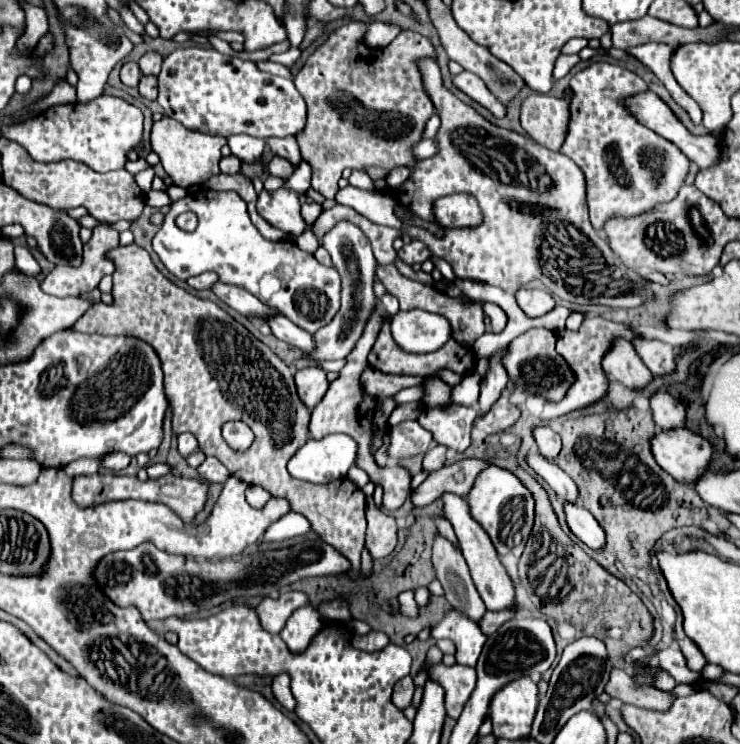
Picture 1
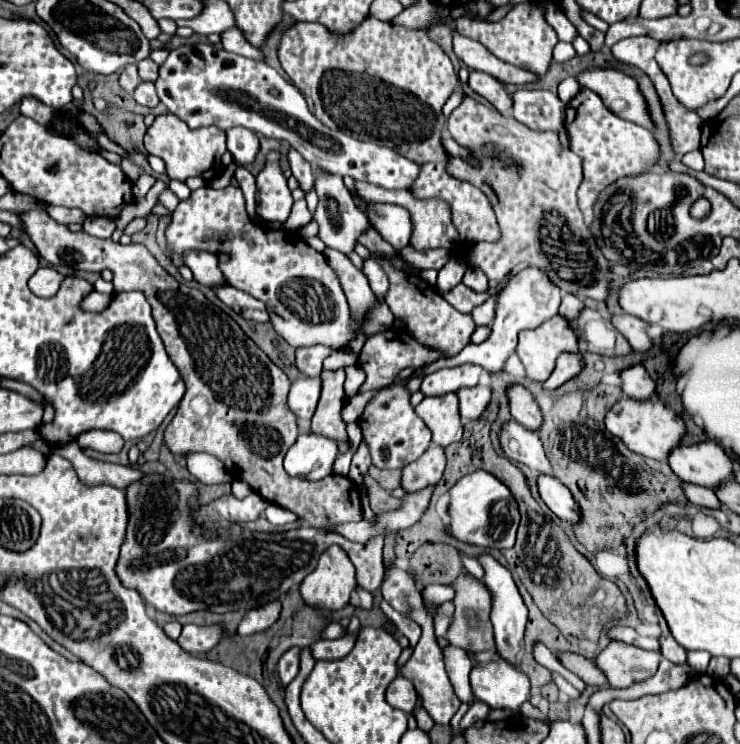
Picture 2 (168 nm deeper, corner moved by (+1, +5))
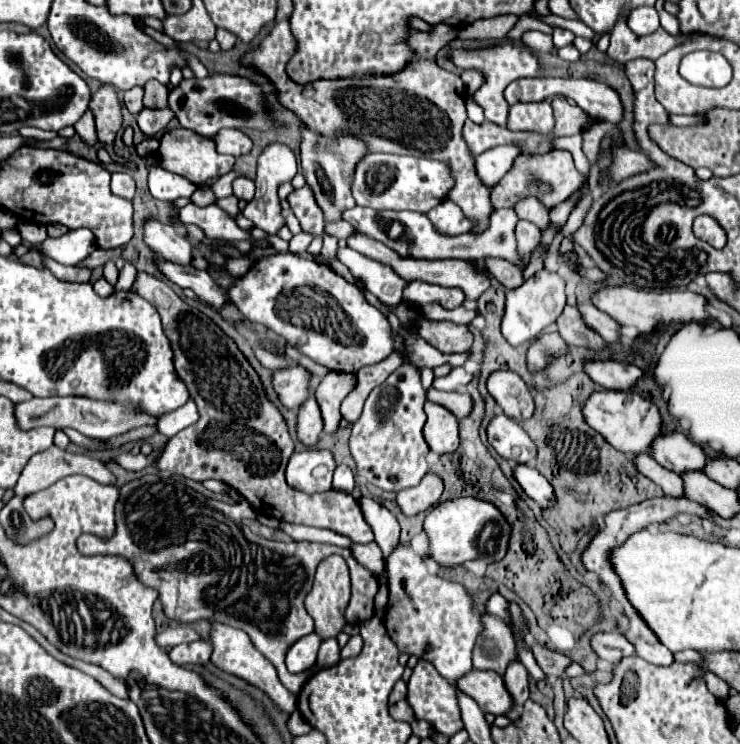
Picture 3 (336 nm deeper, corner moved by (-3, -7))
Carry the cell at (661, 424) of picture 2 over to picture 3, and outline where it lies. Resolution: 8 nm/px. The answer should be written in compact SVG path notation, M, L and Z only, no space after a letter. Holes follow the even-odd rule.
M595 390L587 398L583 406L585 422L599 432L613 448L625 452L625 454L641 454L649 452L649 444L659 436L661 432L661 416L653 402L643 398L641 394L633 390L617 392L617 390Z

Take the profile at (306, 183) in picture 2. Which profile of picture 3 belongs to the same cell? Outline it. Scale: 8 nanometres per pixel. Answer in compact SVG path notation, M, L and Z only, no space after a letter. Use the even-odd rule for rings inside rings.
M303 186L297 192L291 192L287 196L287 200L289 200L293 214L297 216L299 224L301 224L301 230L309 232L313 236L321 236L323 228L325 228L325 220L323 220L321 208L317 208L317 202L313 200L311 188Z

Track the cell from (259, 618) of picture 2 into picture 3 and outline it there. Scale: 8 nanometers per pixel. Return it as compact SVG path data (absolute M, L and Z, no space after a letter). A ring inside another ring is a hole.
M213 620L213 622L211 622L211 640L209 640L209 642L211 642L211 646L213 646L211 662L213 662L219 670L229 672L229 674L233 674L233 676L237 676L237 678L241 678L241 680L245 680L245 682L249 682L249 684L261 688L261 690L273 700L273 704L275 704L279 710L287 712L287 714L291 714L291 712L297 708L297 696L291 694L285 686L281 686L281 682L279 682L279 678L277 678L275 666L251 644L251 640L249 640L249 636L247 636L245 632L241 632L241 630L237 630L237 628L233 628L233 626L227 626L227 624L221 624L221 622L215 622L215 620Z

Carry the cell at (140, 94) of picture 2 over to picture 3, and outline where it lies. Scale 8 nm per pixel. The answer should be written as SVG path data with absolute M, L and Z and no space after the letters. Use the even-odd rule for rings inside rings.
M145 108L137 116L137 124L139 124L139 128L141 128L141 132L145 136L155 136L163 128L167 128L167 124L171 122L173 116L175 114L173 114L171 108L163 108L163 110L149 110L149 108Z

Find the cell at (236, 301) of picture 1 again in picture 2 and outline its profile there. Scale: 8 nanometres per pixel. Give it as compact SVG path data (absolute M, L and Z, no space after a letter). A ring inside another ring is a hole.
M189 252L185 256L185 266L191 268L195 280L203 286L213 288L213 284L227 284L225 278L221 276L217 256L209 252Z

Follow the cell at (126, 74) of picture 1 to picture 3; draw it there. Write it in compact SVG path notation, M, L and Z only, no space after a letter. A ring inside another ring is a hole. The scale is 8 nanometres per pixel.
M137 86L137 88L127 90L125 96L123 96L123 102L125 102L127 110L129 110L133 116L137 116L137 114L143 110L143 88Z

